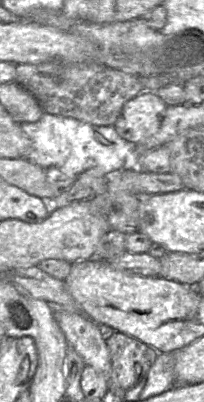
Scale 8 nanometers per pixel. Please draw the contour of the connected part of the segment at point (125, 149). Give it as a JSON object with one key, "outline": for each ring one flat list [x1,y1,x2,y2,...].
{"outline":[[47,112,36,122,20,125,32,143,26,159,46,170,56,167,69,176,78,177,89,169,97,169,104,175,118,173,124,168,128,155,137,148,136,144,120,137,113,126,94,126]]}

